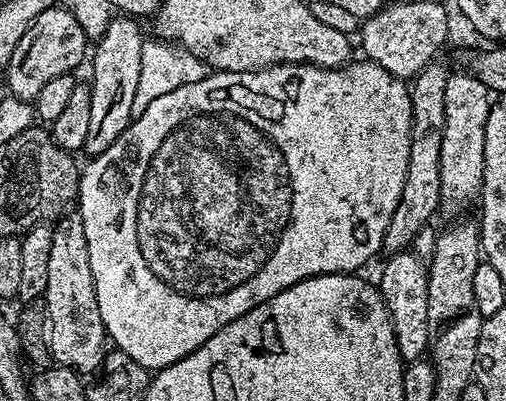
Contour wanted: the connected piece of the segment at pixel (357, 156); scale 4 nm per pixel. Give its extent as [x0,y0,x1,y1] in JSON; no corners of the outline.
[76,59,413,371]

